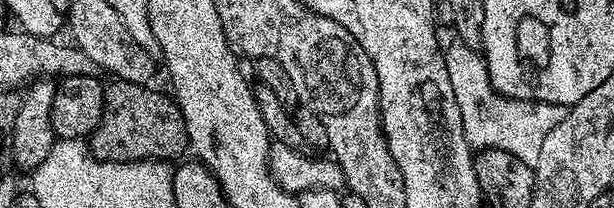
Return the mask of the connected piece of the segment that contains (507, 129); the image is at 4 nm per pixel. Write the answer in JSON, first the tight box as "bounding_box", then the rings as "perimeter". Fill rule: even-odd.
{"bounding_box":[443,40,568,168],"perimeter":[[[452,40],[451,43],[446,43],[443,59],[445,68],[449,68],[449,84],[453,84],[453,96],[457,100],[457,108],[461,108],[461,124],[465,132],[465,140],[471,145],[472,151],[509,152],[509,156],[517,156],[517,160],[529,164],[532,168],[535,167],[541,156],[541,147],[544,144],[545,136],[549,136],[549,132],[553,132],[553,128],[557,128],[557,124],[561,124],[561,120],[565,120],[568,107],[554,106],[548,102],[506,98],[504,94],[497,93],[489,80],[487,64],[483,60],[482,53],[469,48],[461,41]]]}

